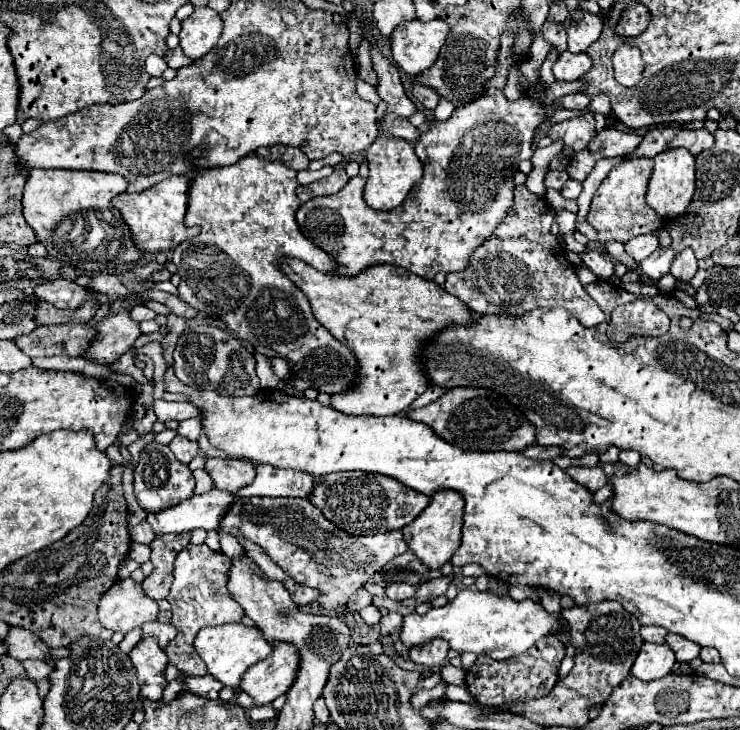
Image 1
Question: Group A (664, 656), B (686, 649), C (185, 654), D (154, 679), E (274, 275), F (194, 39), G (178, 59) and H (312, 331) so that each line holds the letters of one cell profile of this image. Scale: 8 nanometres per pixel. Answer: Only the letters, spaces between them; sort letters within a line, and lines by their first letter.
A
B
C
D
E H
F
G

